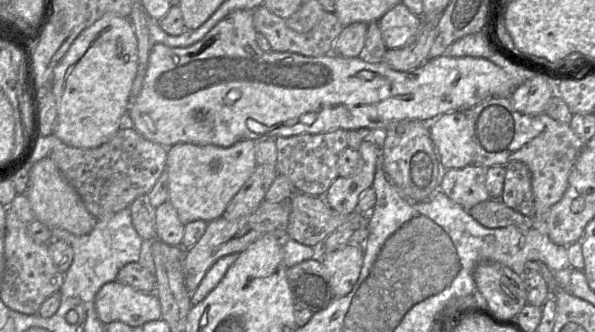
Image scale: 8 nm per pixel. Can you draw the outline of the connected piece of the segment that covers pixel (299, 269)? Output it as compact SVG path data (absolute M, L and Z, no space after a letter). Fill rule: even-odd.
M320 259L305 260L286 270L294 304L313 314L326 309L334 299L328 273Z

